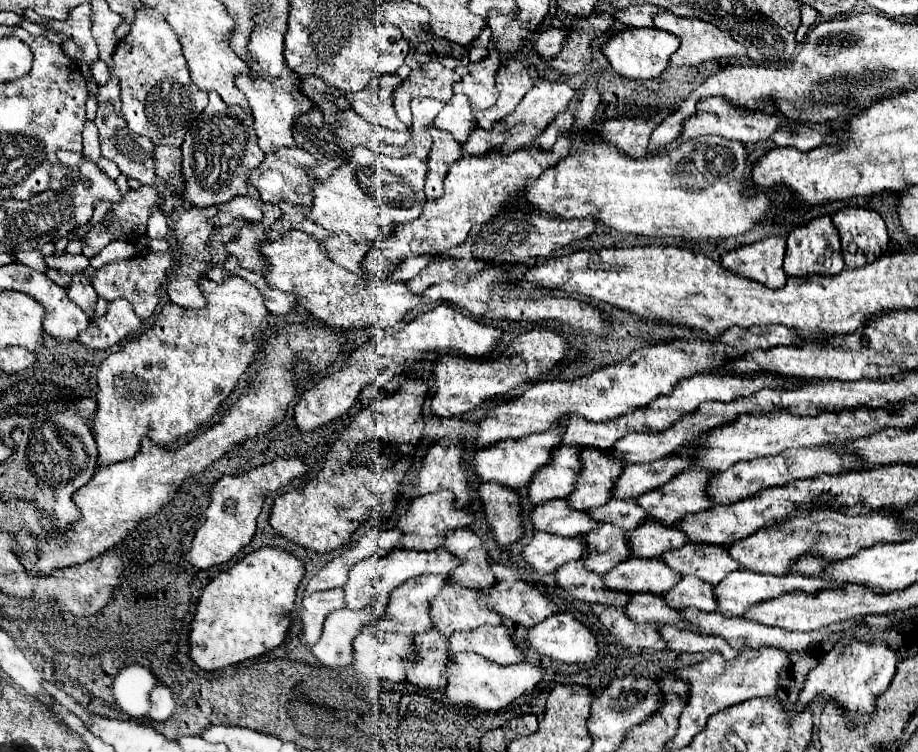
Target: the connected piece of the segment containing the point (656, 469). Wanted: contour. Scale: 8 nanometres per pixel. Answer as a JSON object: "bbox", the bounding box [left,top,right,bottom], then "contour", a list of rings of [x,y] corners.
{"bbox":[613,456,689,498],"contour":[[[671,456],[651,464],[627,464],[613,486],[613,498],[637,498],[647,490],[655,490],[669,482],[675,474],[687,470],[689,456]]]}

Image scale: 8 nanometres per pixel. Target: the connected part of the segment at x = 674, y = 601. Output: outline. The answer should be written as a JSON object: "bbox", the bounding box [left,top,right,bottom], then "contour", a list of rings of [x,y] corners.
{"bbox":[661,576,717,612],"contour":[[[683,576],[667,594],[661,594],[667,606],[671,608],[685,608],[693,606],[703,612],[713,612],[717,608],[715,596],[713,596],[713,586],[707,582],[701,582],[695,576]]]}

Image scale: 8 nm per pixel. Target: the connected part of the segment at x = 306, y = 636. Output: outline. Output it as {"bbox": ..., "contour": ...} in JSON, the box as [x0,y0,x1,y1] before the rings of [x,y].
{"bbox":[297,588,343,646],"contour":[[[333,588],[327,592],[317,592],[311,596],[303,598],[303,604],[297,612],[297,618],[301,620],[301,628],[303,628],[303,640],[313,646],[323,630],[323,622],[327,618],[329,612],[343,608],[343,590],[341,588]]]}

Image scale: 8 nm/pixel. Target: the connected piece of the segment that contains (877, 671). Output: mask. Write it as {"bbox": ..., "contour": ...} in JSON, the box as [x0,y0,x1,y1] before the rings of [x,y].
{"bbox":[797,640,897,722],"contour":[[[839,640],[807,676],[807,682],[797,700],[797,710],[803,710],[807,704],[813,704],[819,696],[825,696],[843,706],[851,720],[867,722],[875,706],[875,696],[885,692],[895,676],[895,664],[897,654],[885,642]]]}

